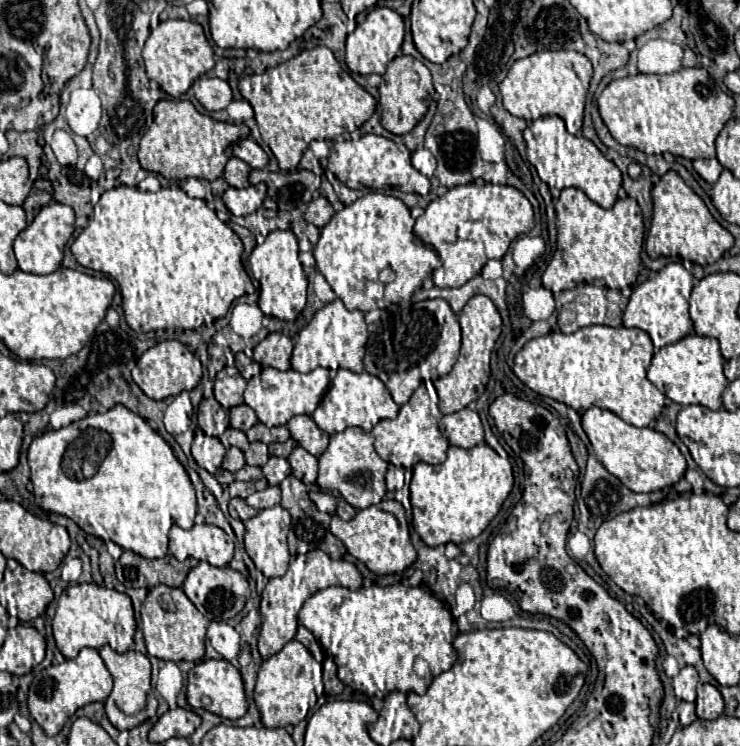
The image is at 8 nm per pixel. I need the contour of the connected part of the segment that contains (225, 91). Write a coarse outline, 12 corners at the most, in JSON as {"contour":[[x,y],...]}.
{"contour":[[200,76],[192,84],[196,100],[208,110],[232,102],[230,86],[220,78]]}

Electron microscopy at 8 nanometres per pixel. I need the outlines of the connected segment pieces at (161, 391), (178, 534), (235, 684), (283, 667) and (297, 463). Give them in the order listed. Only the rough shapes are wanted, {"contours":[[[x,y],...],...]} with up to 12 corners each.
{"contours":[[[164,340],[140,356],[132,378],[146,396],[190,392],[198,356]],[[210,524],[172,526],[170,554],[228,566],[234,542]],[[228,660],[188,672],[188,704],[236,720],[248,704]],[[290,640],[262,662],[266,728],[296,726],[324,691],[322,664]],[[296,446],[288,456],[292,474],[314,484],[318,458]]]}

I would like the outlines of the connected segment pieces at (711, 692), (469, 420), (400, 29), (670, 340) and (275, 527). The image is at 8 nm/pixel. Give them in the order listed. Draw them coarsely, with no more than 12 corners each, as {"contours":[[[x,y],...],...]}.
{"contours":[[[700,684],[696,716],[716,720],[724,712],[722,694],[712,684]],[[470,408],[442,416],[452,446],[484,440],[480,416]],[[370,10],[346,40],[352,74],[384,74],[404,38],[404,20]],[[680,262],[634,288],[624,326],[656,350],[694,330],[694,278]],[[282,506],[244,522],[246,552],[266,578],[288,570],[290,514]]]}

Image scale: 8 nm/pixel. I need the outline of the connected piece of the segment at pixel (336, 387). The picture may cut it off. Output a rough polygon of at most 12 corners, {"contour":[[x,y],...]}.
{"contour":[[338,370],[312,418],[370,432],[398,404],[368,372]]}

